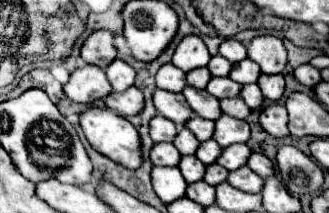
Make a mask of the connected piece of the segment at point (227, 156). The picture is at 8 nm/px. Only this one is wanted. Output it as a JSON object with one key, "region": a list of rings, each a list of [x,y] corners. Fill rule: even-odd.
{"region":[[[236,143],[236,145],[226,147],[226,149],[222,151],[218,163],[220,163],[222,167],[226,167],[228,171],[236,171],[236,169],[240,169],[242,165],[246,165],[248,157],[250,157],[250,149],[248,149],[248,145],[244,145],[244,143]]]}

